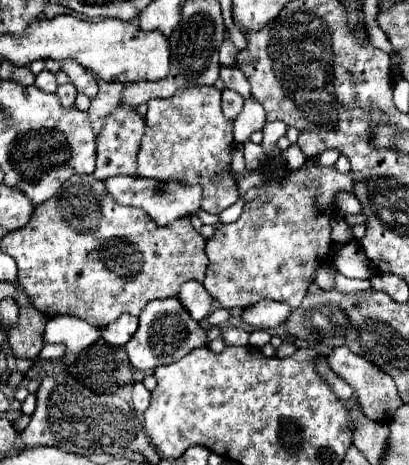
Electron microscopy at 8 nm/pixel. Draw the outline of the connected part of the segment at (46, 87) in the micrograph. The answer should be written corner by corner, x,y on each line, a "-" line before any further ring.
44,69
44,71
36,77
36,87
42,89
42,91
46,91
46,93
54,93
56,87
58,87
58,83
56,83
56,75
54,75
52,71

